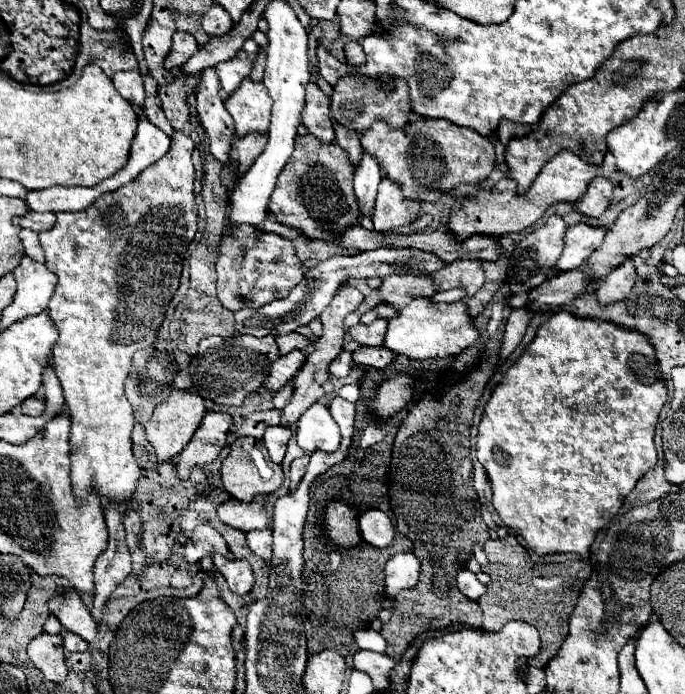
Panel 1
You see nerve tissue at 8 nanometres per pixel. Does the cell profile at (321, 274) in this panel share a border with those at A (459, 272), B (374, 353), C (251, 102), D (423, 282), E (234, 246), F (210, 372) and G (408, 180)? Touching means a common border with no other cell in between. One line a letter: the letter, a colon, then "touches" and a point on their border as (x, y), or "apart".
A: touches (437, 270)
B: apart
C: apart
D: touches (406, 273)
E: touches (273, 300)
F: touches (254, 335)
G: apart

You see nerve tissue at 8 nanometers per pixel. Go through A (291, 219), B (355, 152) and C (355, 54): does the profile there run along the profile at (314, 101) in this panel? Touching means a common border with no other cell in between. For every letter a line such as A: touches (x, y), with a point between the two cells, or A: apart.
A: touches (319, 140)
B: touches (334, 132)
C: apart

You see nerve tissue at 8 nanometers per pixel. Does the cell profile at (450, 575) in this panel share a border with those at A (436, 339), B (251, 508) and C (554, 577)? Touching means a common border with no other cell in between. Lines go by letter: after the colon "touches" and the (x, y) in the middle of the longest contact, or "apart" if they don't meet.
A: touches (475, 342)
B: apart
C: touches (481, 613)

